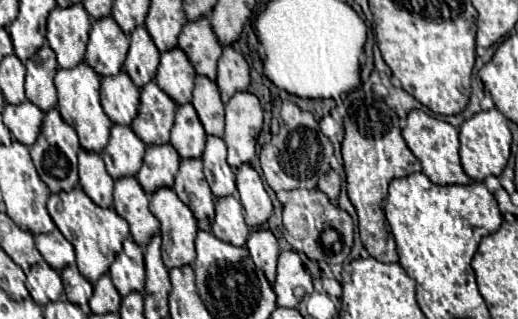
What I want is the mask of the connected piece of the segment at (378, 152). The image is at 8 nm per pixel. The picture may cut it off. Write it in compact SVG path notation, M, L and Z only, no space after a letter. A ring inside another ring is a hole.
M360 96L356 104L350 102L348 114L344 118L344 142L342 142L342 158L348 180L348 198L358 214L360 238L368 254L380 262L398 262L394 236L384 216L384 198L388 194L388 186L395 178L402 178L420 172L418 158L408 150L402 134L400 120L394 110L390 110L384 100L376 100L370 96Z

